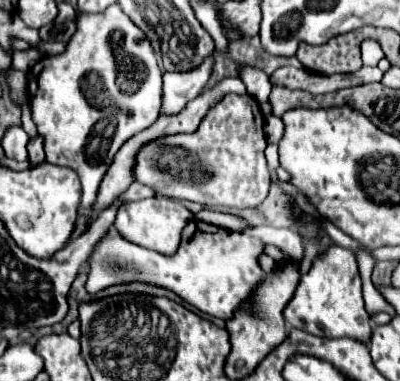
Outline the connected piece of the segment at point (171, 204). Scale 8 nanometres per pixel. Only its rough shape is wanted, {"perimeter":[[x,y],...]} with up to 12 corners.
{"perimeter":[[155,196],[125,202],[115,228],[133,244],[173,254],[193,214]]}

